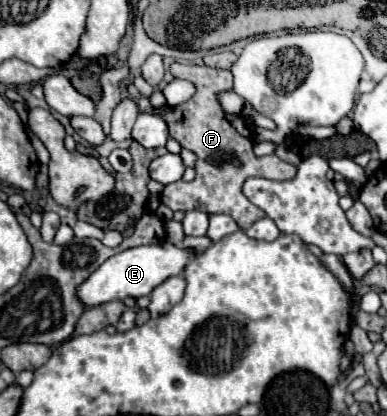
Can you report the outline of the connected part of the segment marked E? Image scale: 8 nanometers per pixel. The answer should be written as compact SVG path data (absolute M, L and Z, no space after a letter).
M171 243L131 247L123 253L109 257L99 269L95 269L91 273L91 277L87 277L87 281L83 281L83 285L79 285L77 297L85 309L91 309L91 307L97 307L97 305L109 303L109 301L119 301L125 297L137 299L137 297L149 295L165 279L179 275L185 269L189 259L191 259L191 251L181 249L177 245L171 245Z

